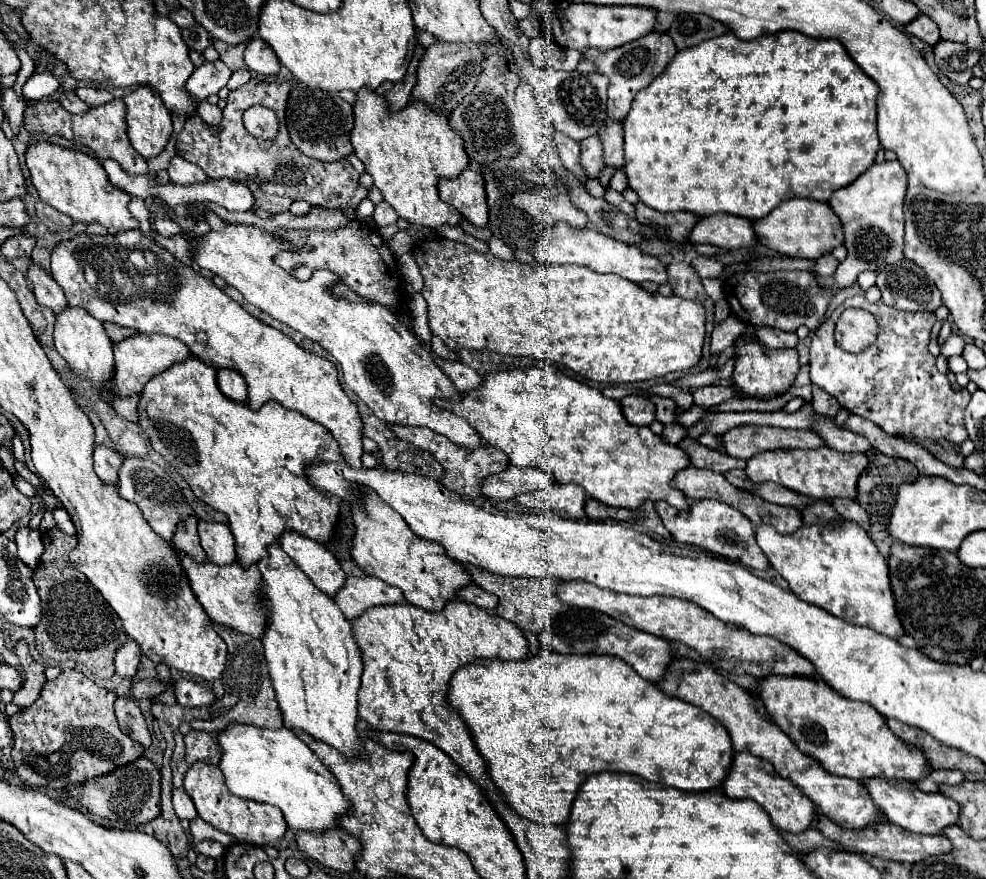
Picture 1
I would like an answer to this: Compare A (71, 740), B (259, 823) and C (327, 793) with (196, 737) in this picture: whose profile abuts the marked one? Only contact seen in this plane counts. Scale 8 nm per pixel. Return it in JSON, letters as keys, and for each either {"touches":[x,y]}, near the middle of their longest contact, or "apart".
{"A":"apart","B":{"touches":[205,762]},"C":{"touches":[218,748]}}

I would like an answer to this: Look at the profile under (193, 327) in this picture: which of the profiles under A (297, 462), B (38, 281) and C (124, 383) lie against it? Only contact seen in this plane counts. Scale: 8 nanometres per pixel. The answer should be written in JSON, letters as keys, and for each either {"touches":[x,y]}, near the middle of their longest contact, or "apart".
{"A":{"touches":[306,417]},"B":{"touches":[56,281]},"C":{"touches":[171,336]}}

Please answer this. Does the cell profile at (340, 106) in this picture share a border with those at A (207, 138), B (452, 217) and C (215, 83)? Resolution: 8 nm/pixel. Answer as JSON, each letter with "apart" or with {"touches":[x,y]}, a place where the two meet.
{"A":{"touches":[292,140]},"B":{"touches":[351,129]},"C":"apart"}

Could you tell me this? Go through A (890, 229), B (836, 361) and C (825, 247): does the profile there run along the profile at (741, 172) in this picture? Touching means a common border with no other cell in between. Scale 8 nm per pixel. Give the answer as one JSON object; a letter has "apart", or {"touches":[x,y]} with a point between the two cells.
{"A":{"touches":[850,182]},"B":"apart","C":{"touches":[790,199]}}

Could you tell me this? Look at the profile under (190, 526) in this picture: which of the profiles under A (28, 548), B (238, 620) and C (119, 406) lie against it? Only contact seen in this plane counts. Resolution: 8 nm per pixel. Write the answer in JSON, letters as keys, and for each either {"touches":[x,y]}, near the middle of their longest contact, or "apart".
{"A":"apart","B":{"touches":[190,555]},"C":"apart"}

